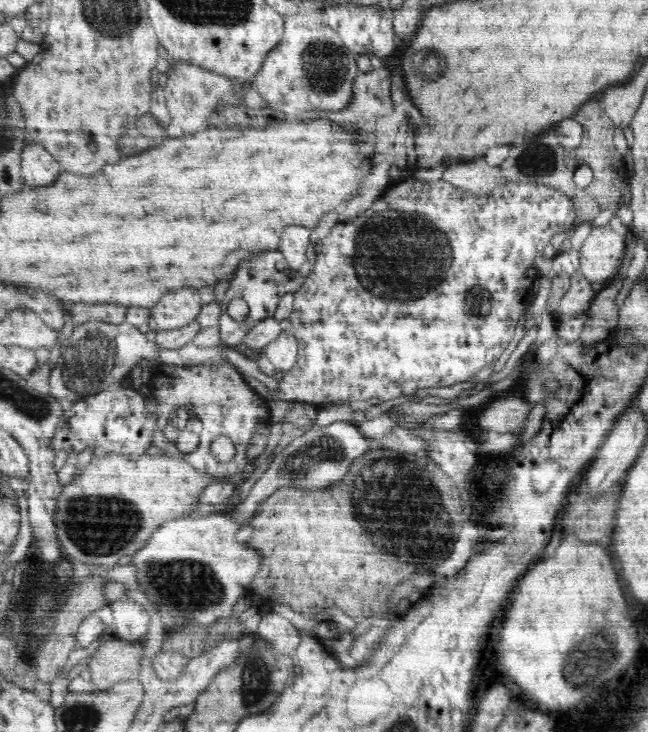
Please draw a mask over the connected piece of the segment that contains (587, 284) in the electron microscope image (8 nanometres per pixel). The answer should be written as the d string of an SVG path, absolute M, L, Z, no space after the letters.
M579 269L570 277L570 286L553 309L557 316L578 317L590 308L597 286L591 283Z

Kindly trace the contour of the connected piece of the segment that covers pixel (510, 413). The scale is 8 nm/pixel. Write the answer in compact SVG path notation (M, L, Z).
M504 397L472 417L472 424L483 434L522 431L533 408L522 397Z

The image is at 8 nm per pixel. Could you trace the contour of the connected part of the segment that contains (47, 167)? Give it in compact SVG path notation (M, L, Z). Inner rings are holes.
M32 142L22 149L21 172L28 186L44 186L52 184L60 174L60 164L46 152L46 147Z

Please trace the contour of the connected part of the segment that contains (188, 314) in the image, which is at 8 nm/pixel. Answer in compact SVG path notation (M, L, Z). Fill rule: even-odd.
M184 287L157 300L151 308L151 316L157 324L158 330L177 329L196 320L202 308L198 289Z

